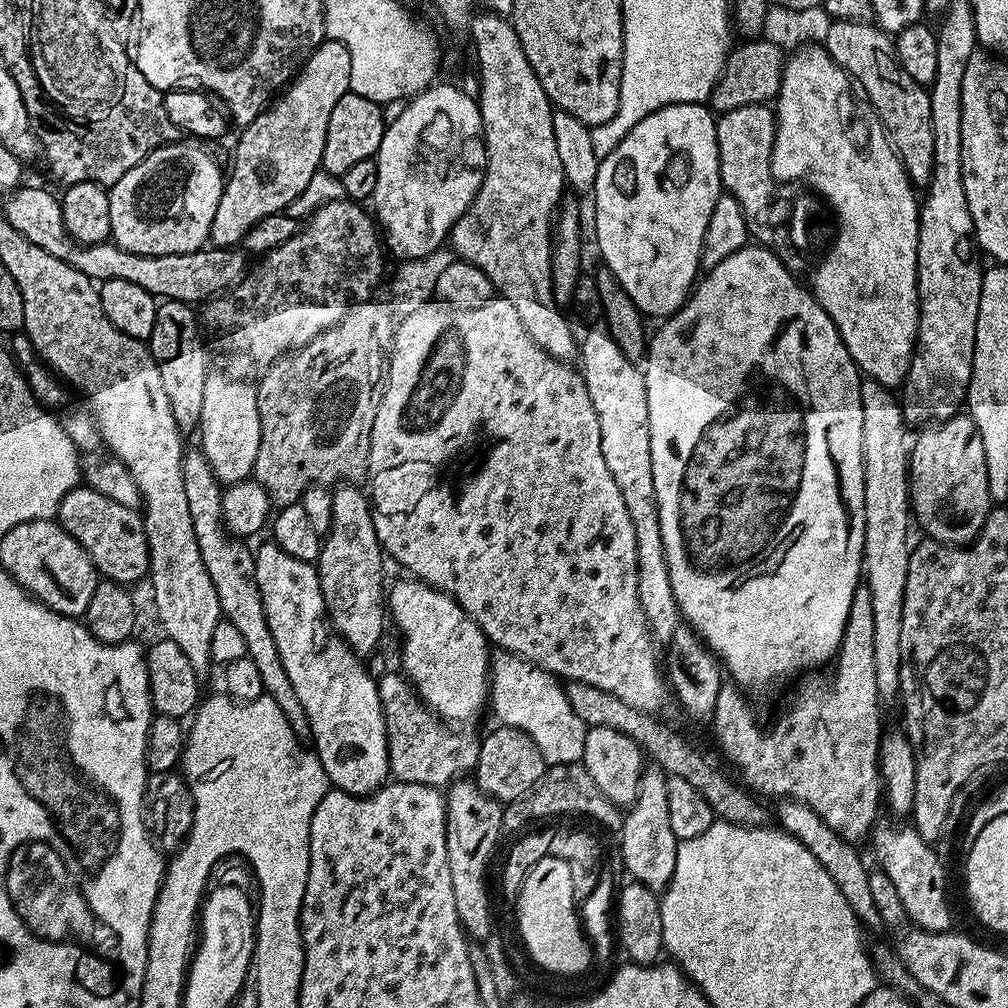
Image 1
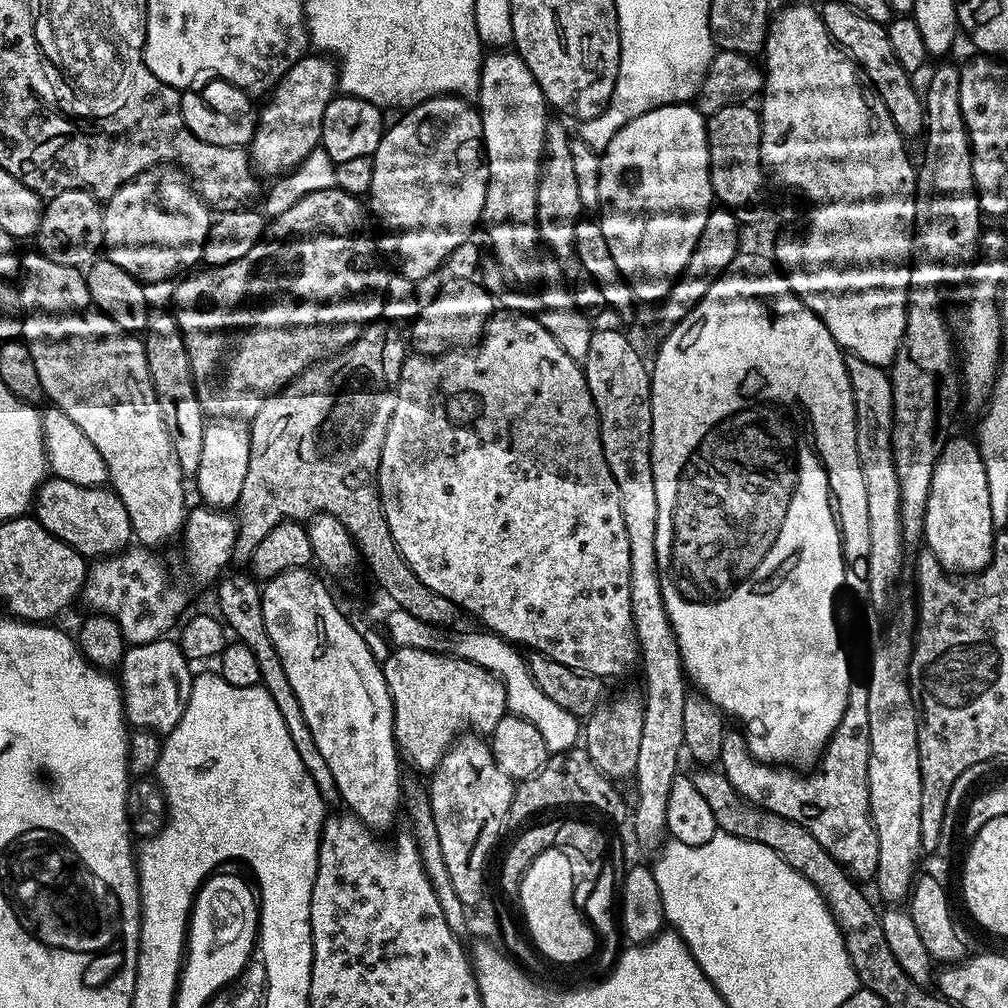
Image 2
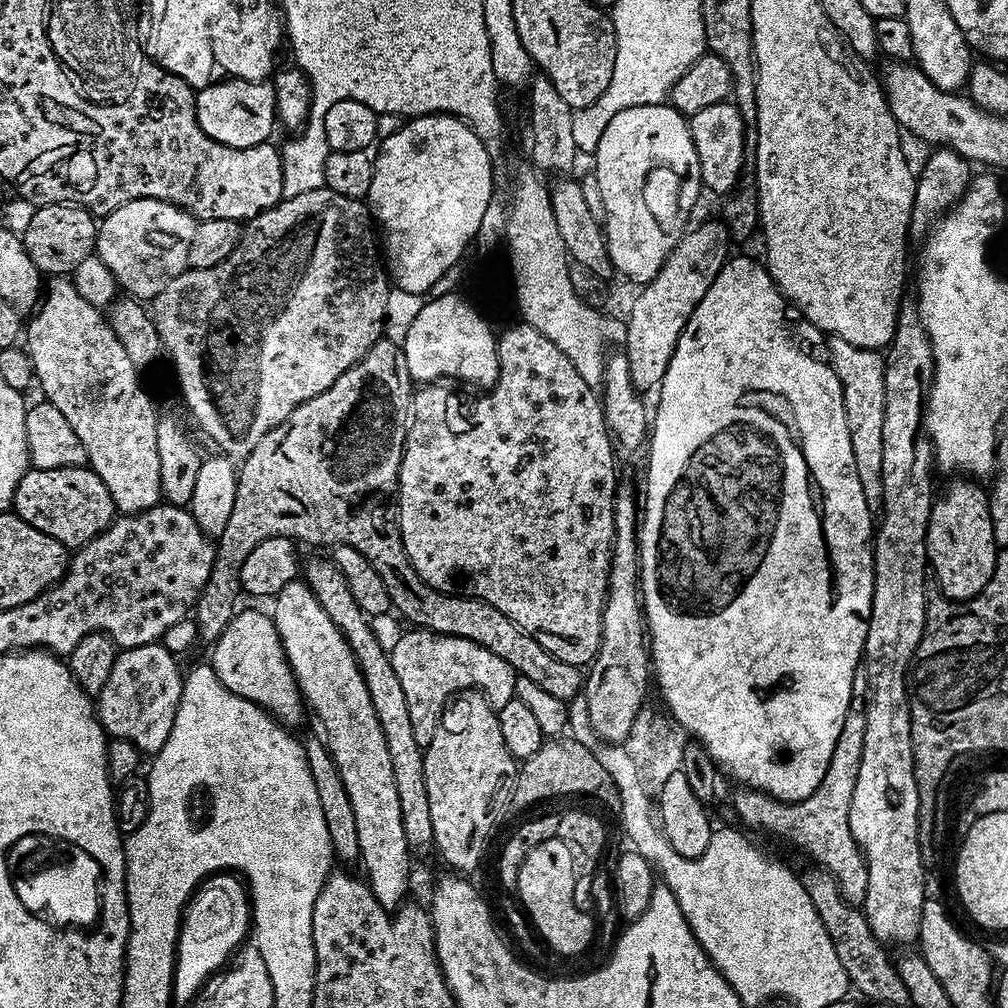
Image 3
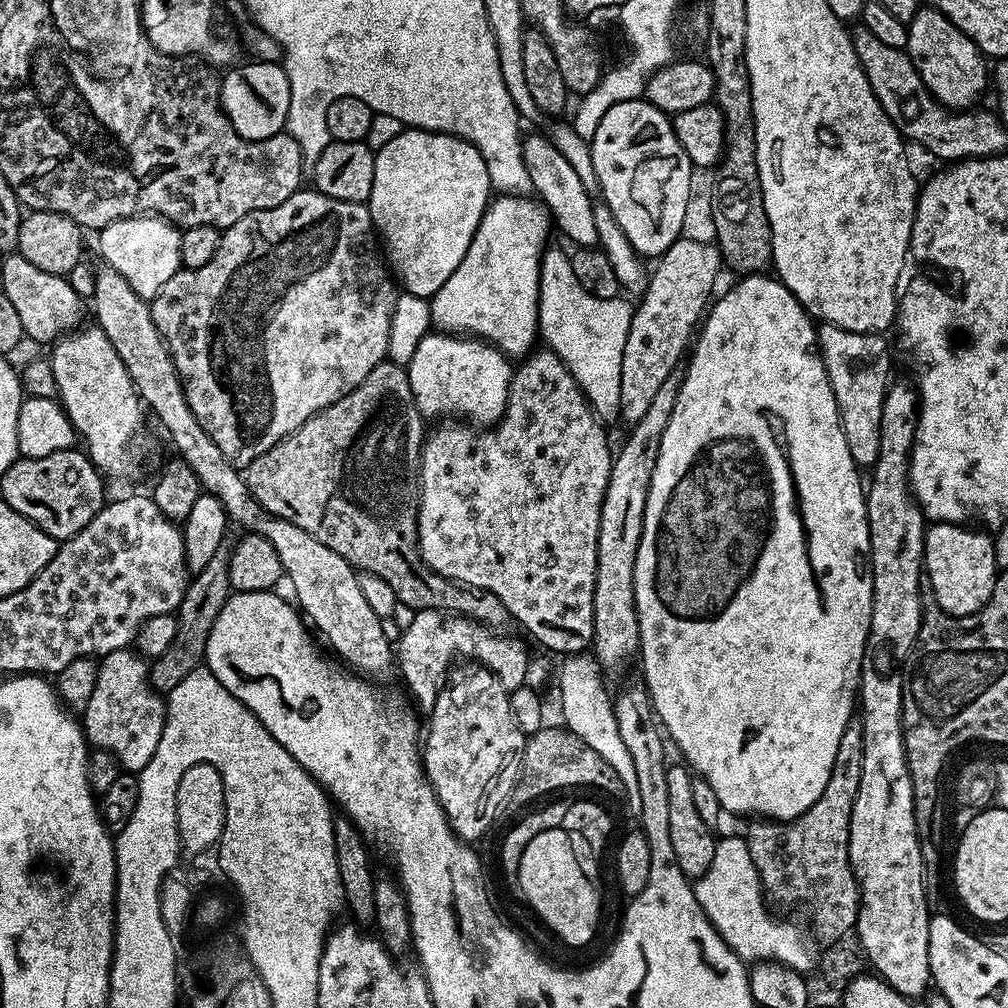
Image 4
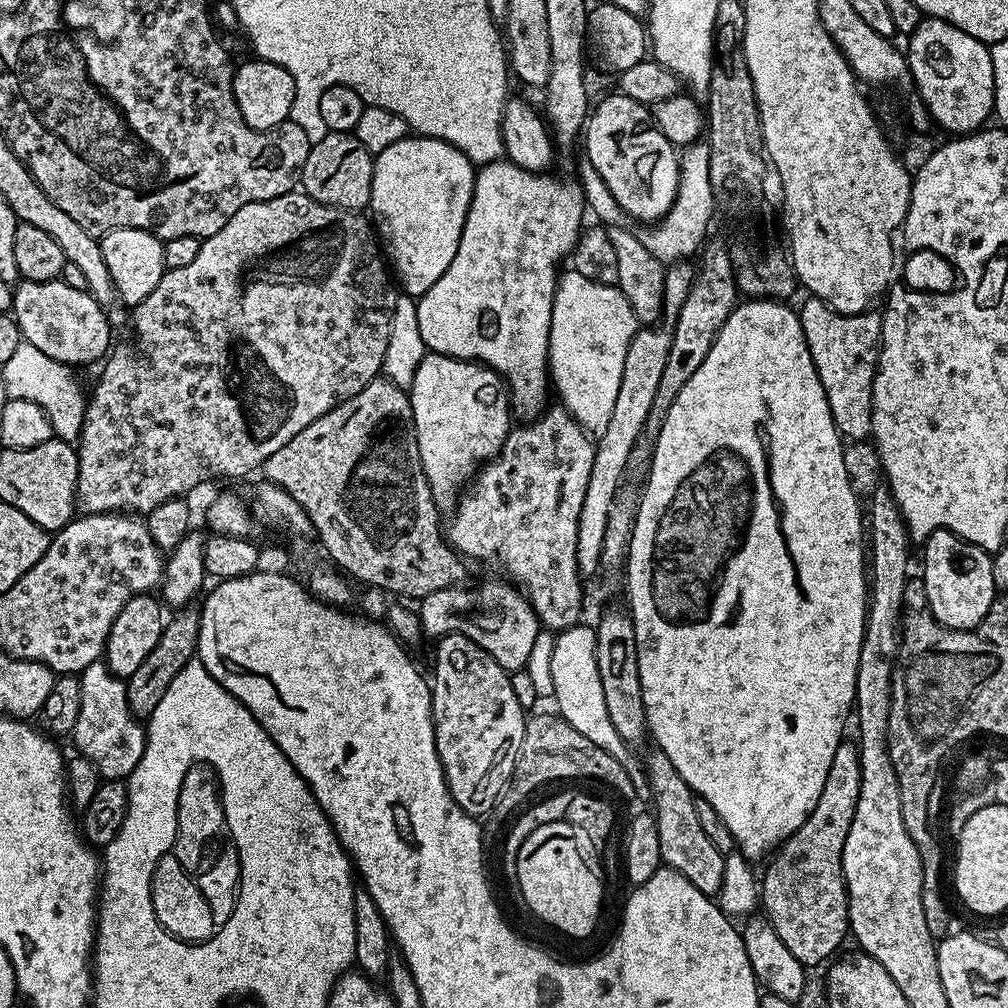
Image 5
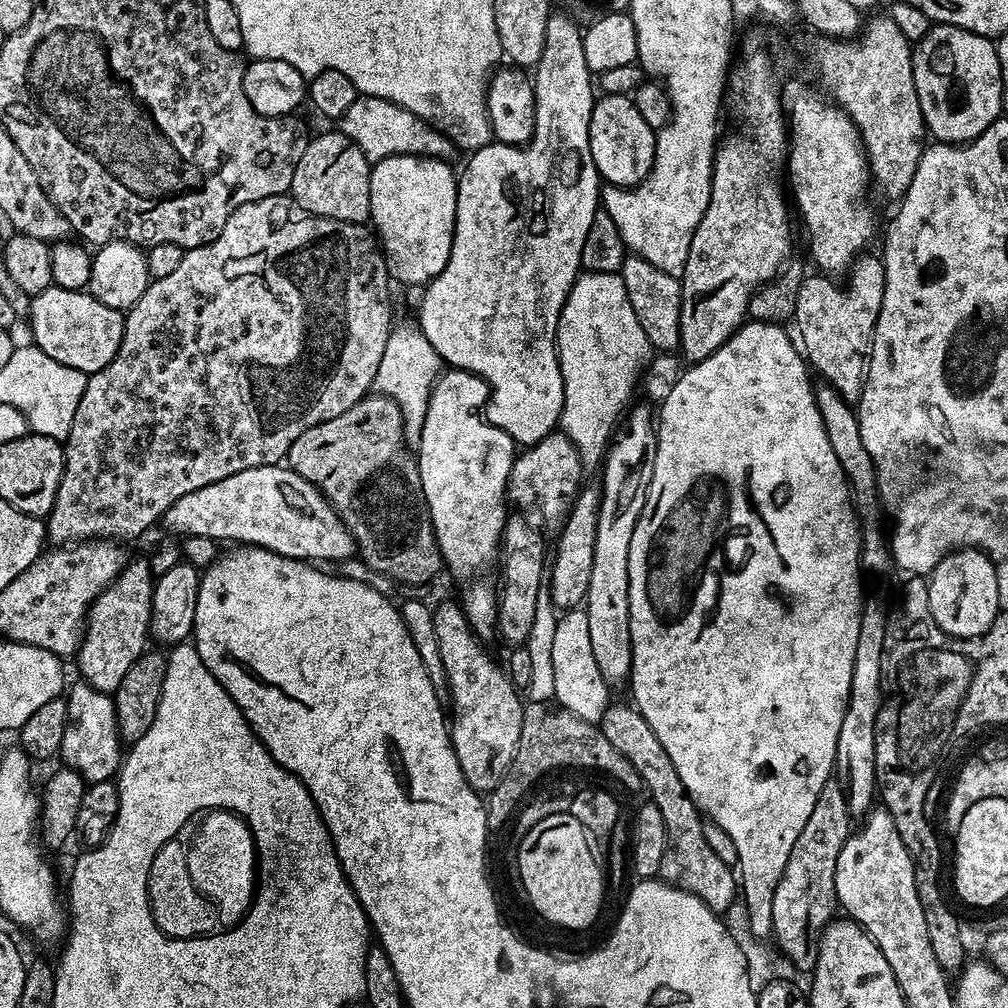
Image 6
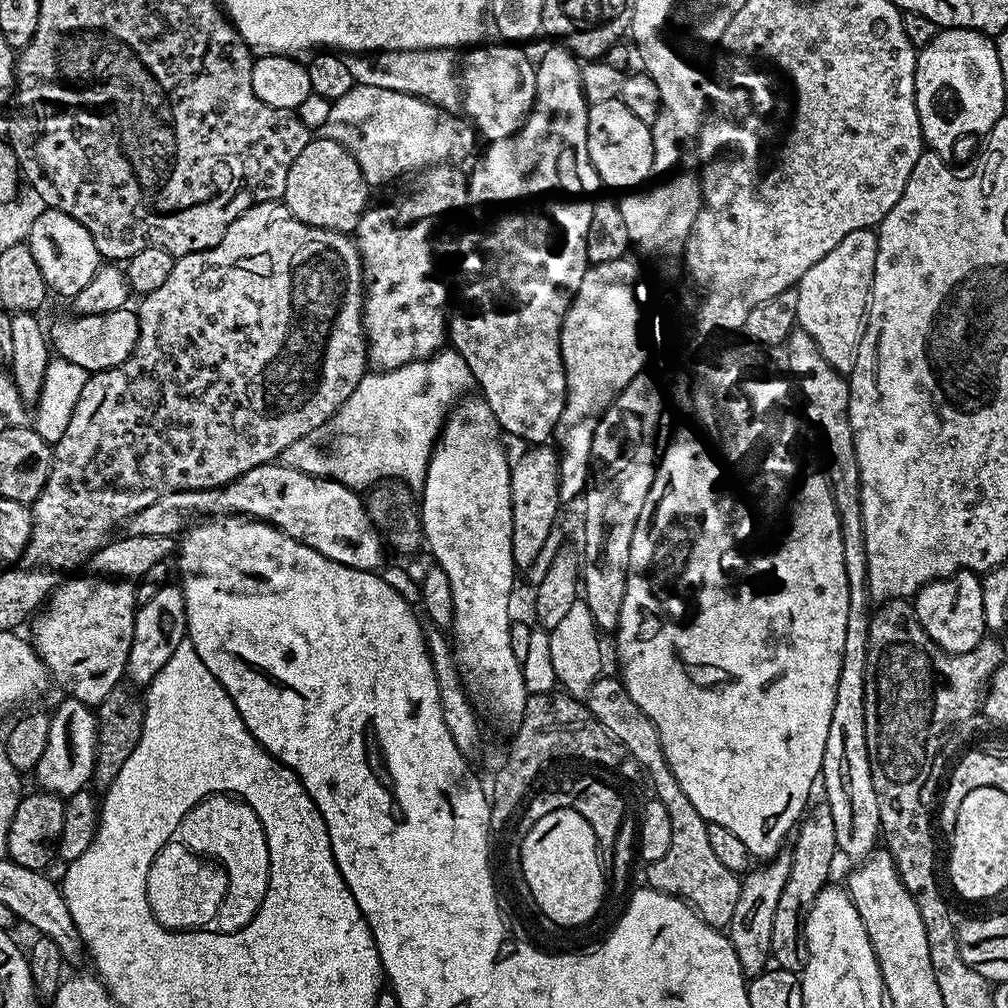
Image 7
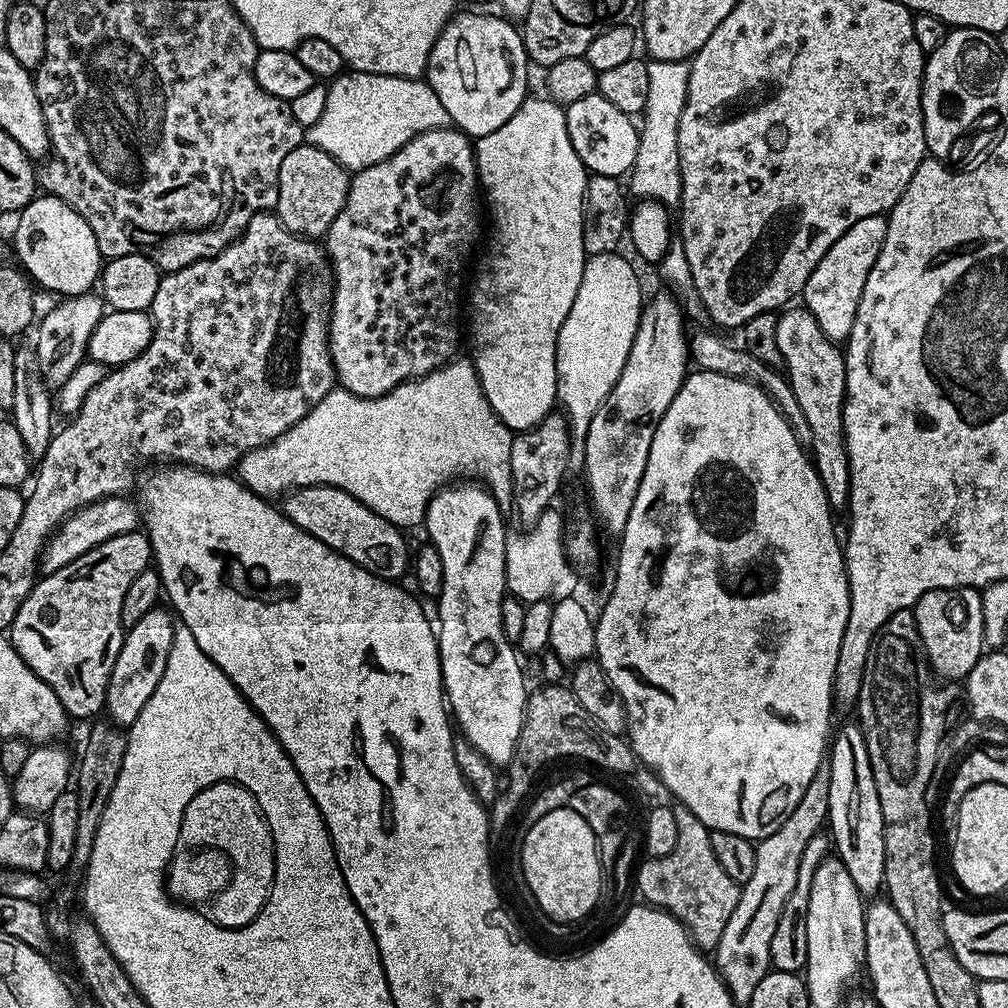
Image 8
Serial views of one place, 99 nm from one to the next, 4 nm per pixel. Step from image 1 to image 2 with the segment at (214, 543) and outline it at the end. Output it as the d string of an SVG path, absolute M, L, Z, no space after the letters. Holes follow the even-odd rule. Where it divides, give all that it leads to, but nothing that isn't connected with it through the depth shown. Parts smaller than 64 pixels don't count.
M236 572L233 576L225 575L215 585L216 604L220 607L218 616L230 629L237 641L246 645L256 662L256 674L259 683L274 698L278 710L282 713L282 722L286 722L286 730L290 730L290 739L294 741L294 750L298 750L306 770L310 770L310 778L314 778L314 786L318 786L318 794L324 799L325 805L332 806L340 800L340 795L334 782L334 774L330 774L330 766L326 766L326 758L318 751L314 742L314 734L310 734L310 726L306 726L306 718L302 714L302 706L298 706L298 697L290 686L290 677L282 666L282 658L278 658L278 650L274 650L274 642L270 642L270 634L266 634L266 622L262 618L261 585L251 575Z

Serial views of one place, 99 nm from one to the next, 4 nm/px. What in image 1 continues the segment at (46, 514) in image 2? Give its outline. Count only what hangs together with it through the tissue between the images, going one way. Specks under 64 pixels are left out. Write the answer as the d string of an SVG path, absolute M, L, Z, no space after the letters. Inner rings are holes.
M77 486L62 498L58 523L79 542L86 554L90 554L97 573L103 579L131 586L135 580L148 576L148 543L144 517L137 509L121 506L106 498L106 494L98 494L98 490L93 488Z

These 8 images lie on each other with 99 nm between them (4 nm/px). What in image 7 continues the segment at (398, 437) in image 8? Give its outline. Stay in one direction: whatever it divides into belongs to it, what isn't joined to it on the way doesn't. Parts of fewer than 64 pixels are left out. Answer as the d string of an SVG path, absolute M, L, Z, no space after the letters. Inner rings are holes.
M441 350L429 360L415 360L389 372L369 371L333 413L330 422L284 451L283 463L307 476L336 480L353 490L368 490L381 482L399 482L412 490L423 489L432 449L440 439L440 429L444 427L453 404L473 384L470 366L455 350Z

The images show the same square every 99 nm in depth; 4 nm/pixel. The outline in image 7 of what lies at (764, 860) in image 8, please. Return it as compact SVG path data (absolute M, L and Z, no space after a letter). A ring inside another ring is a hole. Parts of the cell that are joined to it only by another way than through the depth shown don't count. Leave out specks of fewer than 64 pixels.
M784 850L767 862L756 866L760 868L753 867L743 877L738 907L734 909L734 918L727 926L726 935L738 954L738 962L742 966L745 977L758 976L769 967L772 950L770 934L774 930L774 910L778 906L778 898L782 898L782 886L786 886L791 865L792 853Z

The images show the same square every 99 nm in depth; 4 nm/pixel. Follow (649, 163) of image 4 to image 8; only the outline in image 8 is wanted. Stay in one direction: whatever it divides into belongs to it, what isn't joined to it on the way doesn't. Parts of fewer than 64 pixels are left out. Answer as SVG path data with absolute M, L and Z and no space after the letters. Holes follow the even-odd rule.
M599 94L586 98L578 98L578 102L567 105L566 128L570 134L570 142L582 158L584 167L589 173L597 176L615 176L624 178L631 173L636 155L640 134L633 117L626 115L614 102L606 102Z

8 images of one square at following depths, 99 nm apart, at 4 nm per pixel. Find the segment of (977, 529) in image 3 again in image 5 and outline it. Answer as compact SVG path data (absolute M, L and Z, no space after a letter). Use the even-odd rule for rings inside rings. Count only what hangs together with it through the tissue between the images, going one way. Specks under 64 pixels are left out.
M945 528L934 530L934 534L930 534L927 540L923 541L922 548L924 548L922 579L934 618L947 628L971 630L978 627L982 618L986 618L990 606L998 595L998 589L994 586L990 553Z

